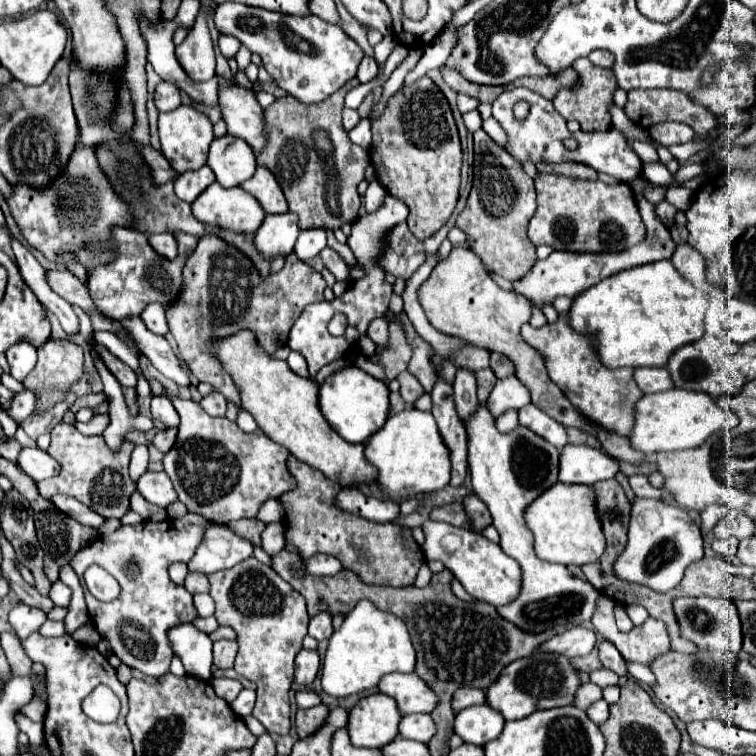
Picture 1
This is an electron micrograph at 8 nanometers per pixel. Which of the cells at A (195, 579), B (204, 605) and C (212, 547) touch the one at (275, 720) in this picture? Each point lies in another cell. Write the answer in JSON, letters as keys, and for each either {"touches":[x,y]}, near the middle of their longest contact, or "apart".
{"A":{"touches":[209,583]},"B":{"touches":[213,601]},"C":{"touches":[230,567]}}

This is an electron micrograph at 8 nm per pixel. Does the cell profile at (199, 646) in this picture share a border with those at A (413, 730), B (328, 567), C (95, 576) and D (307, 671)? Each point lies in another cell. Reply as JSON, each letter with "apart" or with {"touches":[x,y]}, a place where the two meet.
{"A":"apart","B":"apart","C":"apart","D":"apart"}

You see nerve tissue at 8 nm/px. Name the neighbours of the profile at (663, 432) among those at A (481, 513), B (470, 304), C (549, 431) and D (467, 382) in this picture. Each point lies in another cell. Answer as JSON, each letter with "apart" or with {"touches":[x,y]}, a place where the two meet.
{"A":"apart","B":{"touches":[633,447]},"C":"apart","D":"apart"}

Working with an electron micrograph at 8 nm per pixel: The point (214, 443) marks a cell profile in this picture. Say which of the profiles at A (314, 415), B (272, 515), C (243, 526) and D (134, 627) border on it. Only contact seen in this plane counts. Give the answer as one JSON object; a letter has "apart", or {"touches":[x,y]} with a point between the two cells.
{"A":{"touches":[274,441]},"B":{"touches":[262,503]},"C":{"touches":[241,518]},"D":{"touches":[202,516]}}

